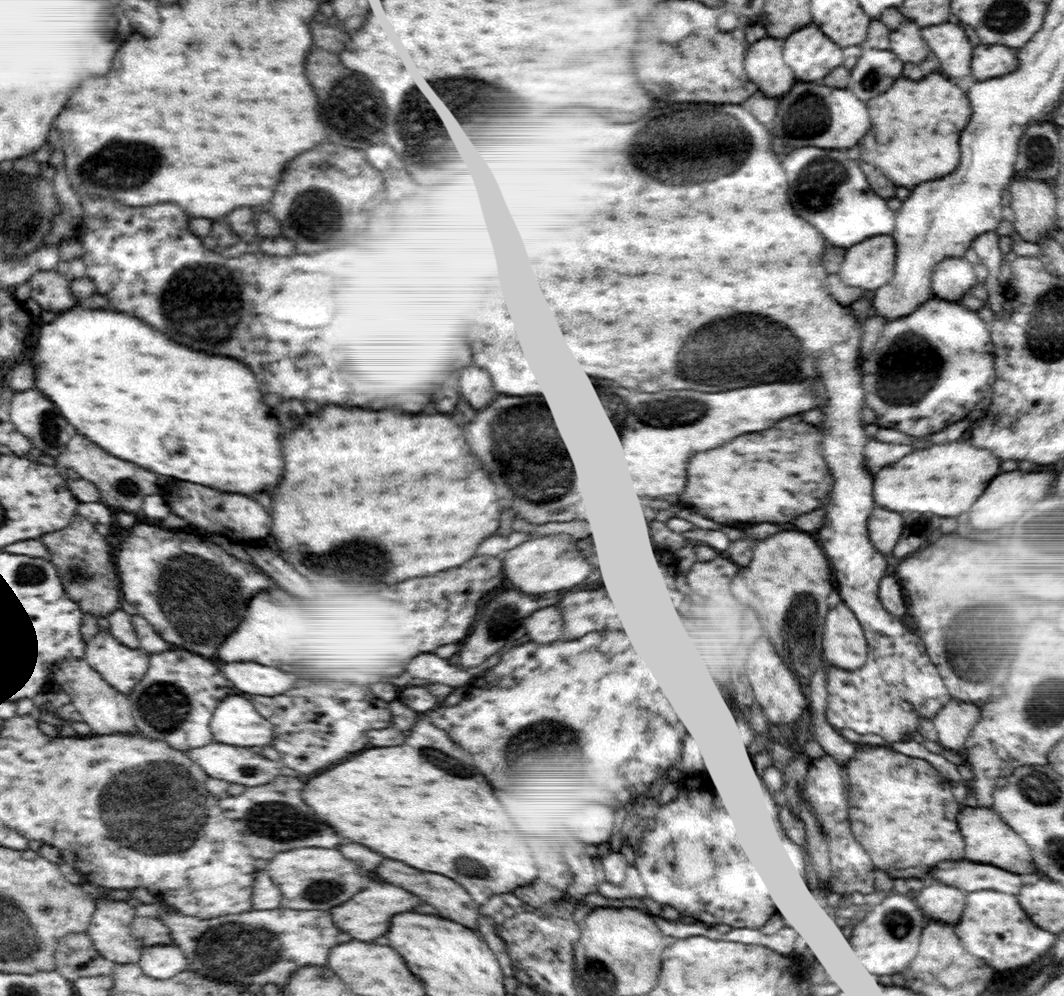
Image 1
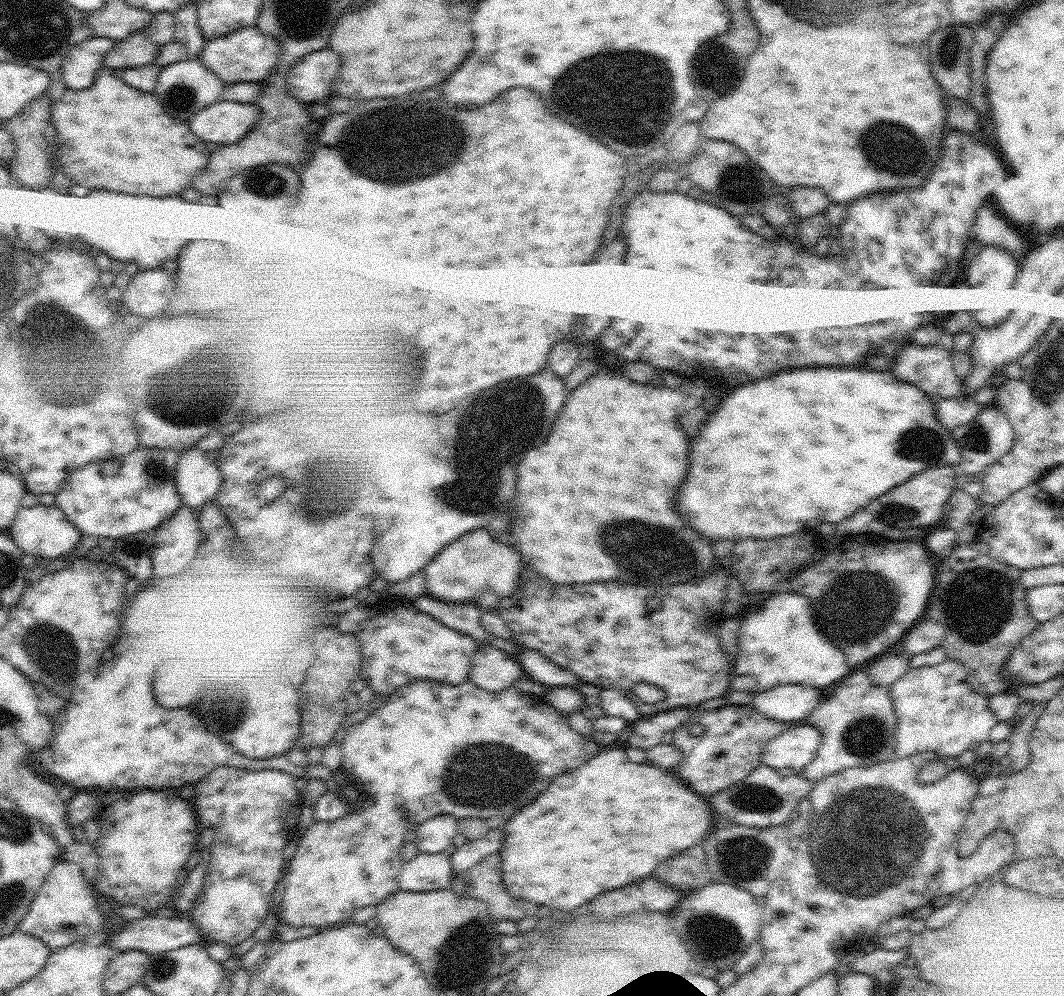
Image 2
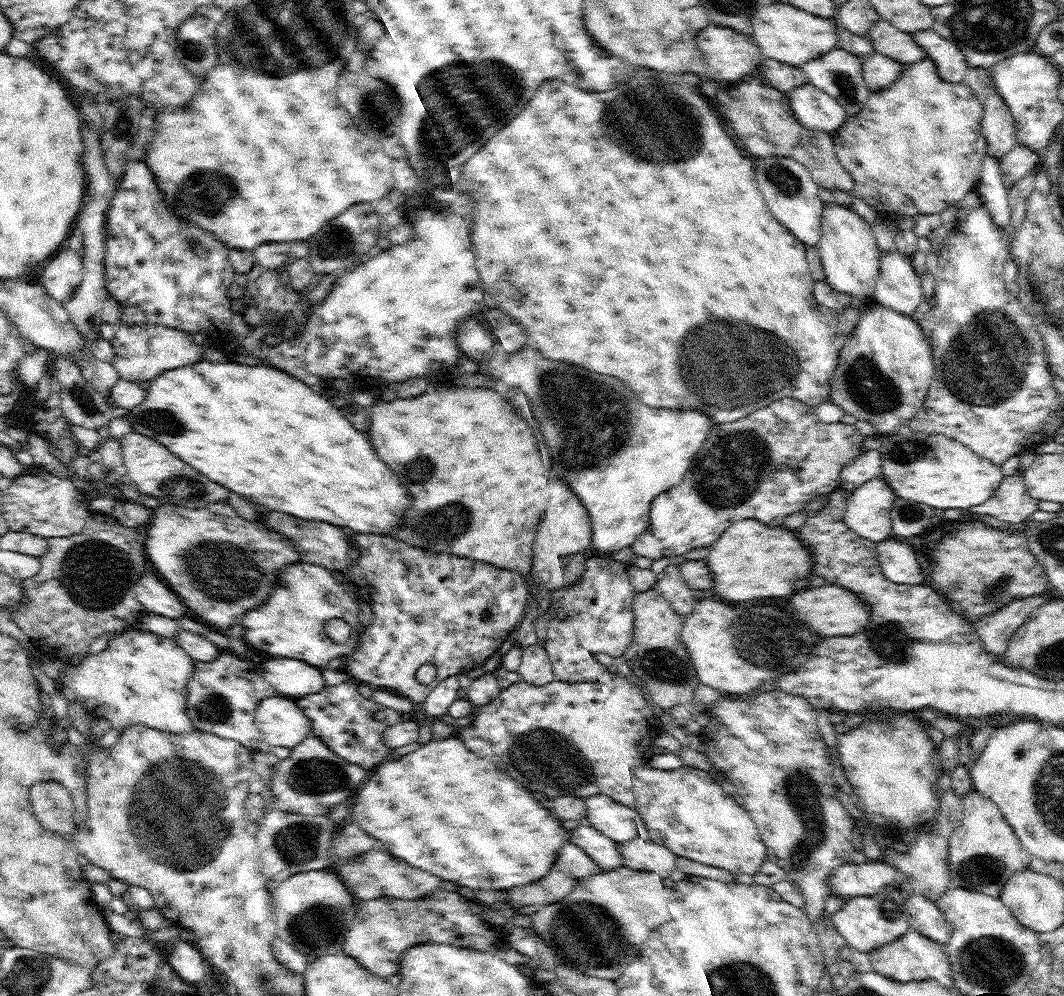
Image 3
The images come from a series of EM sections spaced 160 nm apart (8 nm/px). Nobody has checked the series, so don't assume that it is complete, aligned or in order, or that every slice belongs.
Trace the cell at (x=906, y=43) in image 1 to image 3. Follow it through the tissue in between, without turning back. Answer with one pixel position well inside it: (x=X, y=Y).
(x=894, y=44)

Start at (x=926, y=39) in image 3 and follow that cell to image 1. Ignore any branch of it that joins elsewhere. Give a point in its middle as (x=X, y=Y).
(x=951, y=44)

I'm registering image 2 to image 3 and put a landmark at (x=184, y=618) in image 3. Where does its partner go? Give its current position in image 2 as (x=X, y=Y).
(x=896, y=650)

